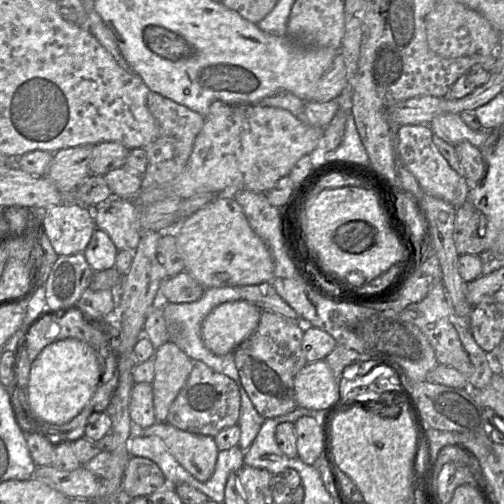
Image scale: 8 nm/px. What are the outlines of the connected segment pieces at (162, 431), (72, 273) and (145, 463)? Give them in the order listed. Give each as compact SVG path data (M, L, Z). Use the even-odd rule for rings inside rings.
M132 422L130 436L158 436L175 459L201 482L214 473L219 449L212 436L190 433L168 422L156 422L148 428Z
M83 253L58 256L47 280L42 284L48 312L65 314L79 306L77 302L89 288L93 274Z
M131 456L123 478L123 493L130 498L150 495L167 487L167 480L156 463L139 456Z

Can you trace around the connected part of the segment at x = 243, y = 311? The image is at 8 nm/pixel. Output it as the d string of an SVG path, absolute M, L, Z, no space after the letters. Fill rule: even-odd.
M245 301L226 302L215 307L201 324L201 338L212 353L234 353L256 330L262 310Z

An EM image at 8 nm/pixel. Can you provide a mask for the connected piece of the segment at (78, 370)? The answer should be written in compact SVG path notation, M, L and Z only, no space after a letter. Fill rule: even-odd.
M67 338L47 345L32 362L30 369L27 395L32 413L50 424L70 422L93 397L99 377L96 355L87 343Z

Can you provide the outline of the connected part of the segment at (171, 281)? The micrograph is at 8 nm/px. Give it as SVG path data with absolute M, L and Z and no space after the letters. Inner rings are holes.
M187 271L168 277L162 283L162 293L170 303L192 303L199 300L204 292L205 288Z

